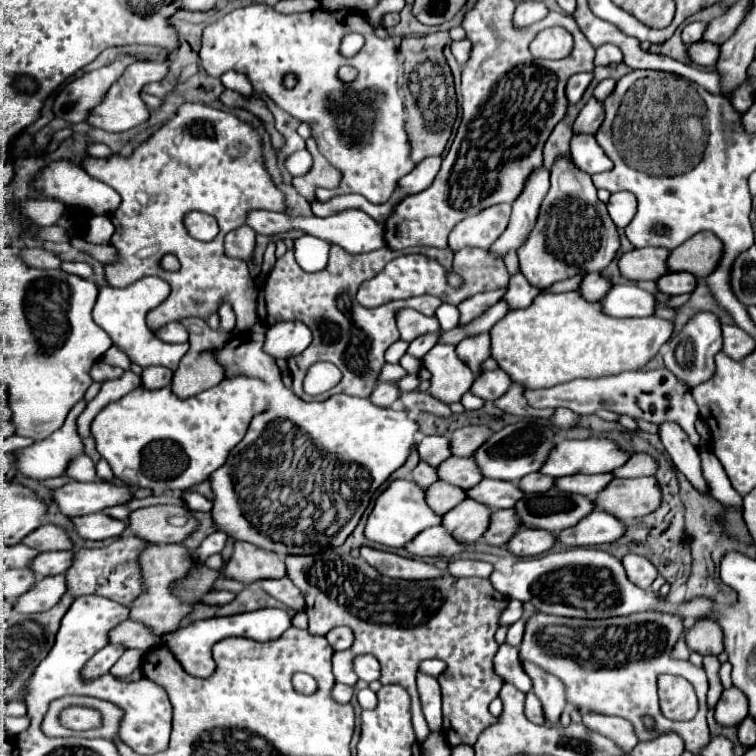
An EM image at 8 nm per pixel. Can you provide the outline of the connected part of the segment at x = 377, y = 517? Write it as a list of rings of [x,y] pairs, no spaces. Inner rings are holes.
[[[393,481],[375,501],[375,507],[365,525],[365,537],[373,543],[385,547],[403,547],[411,541],[417,531],[423,531],[431,525],[441,525],[441,517],[435,515],[425,503],[425,489],[417,487],[413,481]]]

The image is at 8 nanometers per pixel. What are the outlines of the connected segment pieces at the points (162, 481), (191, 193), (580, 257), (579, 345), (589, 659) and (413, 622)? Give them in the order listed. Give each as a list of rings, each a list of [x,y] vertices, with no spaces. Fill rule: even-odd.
[[[233,377],[223,379],[219,385],[189,397],[189,399],[177,399],[169,387],[149,391],[145,387],[137,387],[123,399],[107,405],[91,425],[91,435],[97,443],[97,451],[103,459],[111,465],[115,477],[121,481],[151,481],[151,483],[129,483],[133,487],[147,487],[151,491],[181,491],[189,489],[195,483],[201,483],[207,479],[211,471],[223,465],[223,459],[227,459],[227,451],[243,439],[247,431],[247,423],[251,421],[251,415],[257,415],[257,411],[263,411],[265,407],[265,387],[259,383],[259,379],[249,377]]]
[[[183,103],[173,119],[169,119],[161,129],[157,129],[147,141],[143,141],[129,157],[123,157],[119,153],[113,153],[109,157],[85,157],[82,160],[82,168],[95,179],[107,183],[121,195],[121,205],[109,213],[111,223],[115,225],[115,233],[109,239],[109,245],[115,247],[117,257],[115,263],[105,263],[105,279],[111,287],[127,287],[133,281],[155,275],[161,277],[171,285],[171,295],[151,309],[147,313],[147,327],[151,331],[161,329],[163,325],[171,321],[179,321],[183,317],[199,317],[207,319],[209,315],[217,313],[223,303],[229,303],[237,315],[237,331],[247,331],[253,323],[259,321],[257,317],[257,289],[255,281],[249,275],[247,263],[241,263],[239,259],[227,259],[223,255],[223,237],[243,225],[243,219],[247,211],[251,209],[267,209],[267,211],[283,211],[285,199],[283,193],[273,185],[269,173],[263,167],[261,159],[261,143],[259,135],[241,123],[237,117],[225,111],[217,111],[213,107],[205,107],[203,103]],[[181,135],[179,147],[175,145],[175,137]],[[137,191],[149,193],[149,203],[141,205],[135,199]],[[187,211],[203,211],[217,219],[219,223],[219,235],[213,241],[197,241],[191,235],[187,235],[187,229],[183,227],[183,215]],[[147,247],[155,247],[157,251],[146,252]],[[165,253],[177,255],[181,261],[181,269],[177,273],[165,273],[159,267],[159,259]]]
[[[559,155],[551,169],[551,189],[541,203],[537,223],[517,249],[521,273],[533,287],[545,289],[579,273],[601,273],[615,259],[617,249],[617,227],[611,221],[605,203],[599,201],[591,177],[583,175],[569,155]]]
[[[571,291],[571,293],[539,293],[529,307],[511,309],[503,319],[499,319],[493,325],[493,329],[489,333],[491,333],[491,357],[497,361],[499,369],[503,369],[511,377],[513,383],[519,383],[525,389],[543,389],[543,387],[555,387],[559,383],[567,383],[571,379],[599,379],[599,377],[607,377],[607,375],[617,375],[621,371],[635,371],[635,369],[643,367],[651,357],[657,355],[659,347],[671,337],[671,331],[673,331],[673,323],[665,321],[665,319],[659,319],[659,317],[643,317],[643,319],[615,319],[615,317],[607,317],[607,315],[599,313],[599,303],[587,303],[585,299],[579,299],[579,295],[575,295],[575,291]],[[551,345],[563,345],[565,347],[565,351],[559,355],[559,361],[557,361],[553,351],[551,351],[551,355],[543,355],[543,349],[547,349]]]
[[[535,611],[525,623],[523,643],[519,647],[519,659],[539,665],[543,671],[559,677],[565,685],[567,703],[571,703],[581,713],[593,711],[601,715],[623,717],[633,723],[639,741],[653,741],[663,733],[677,733],[685,749],[699,755],[707,747],[707,675],[703,667],[695,667],[689,661],[671,659],[671,649],[675,647],[683,631],[683,621],[675,615],[659,615],[653,611],[643,611],[627,617],[611,619],[567,619],[557,615],[547,615]],[[673,673],[685,677],[693,683],[699,697],[699,711],[691,721],[671,721],[665,719],[657,701],[657,675]],[[647,713],[655,719],[655,729],[647,731],[641,723],[641,715]]]
[[[335,553],[307,555],[307,557],[303,557],[303,555],[299,555],[299,557],[289,555],[289,557],[285,559],[285,565],[287,565],[287,577],[289,577],[289,579],[301,589],[301,593],[305,595],[305,613],[309,615],[309,631],[311,631],[313,635],[325,635],[329,629],[333,629],[333,627],[337,627],[337,625],[347,625],[347,627],[351,627],[353,633],[355,633],[355,641],[353,641],[351,649],[347,649],[347,651],[337,651],[333,654],[332,672],[336,682],[341,682],[350,686],[356,684],[358,677],[354,674],[352,661],[357,653],[371,653],[371,655],[375,655],[377,661],[381,663],[381,679],[379,679],[379,681],[381,681],[383,685],[397,683],[397,685],[401,685],[401,687],[407,687],[407,683],[415,683],[415,673],[417,673],[417,667],[419,667],[419,663],[421,663],[423,659],[441,659],[441,661],[447,663],[447,669],[439,675],[441,693],[443,693],[443,735],[447,737],[447,741],[449,741],[451,745],[459,745],[459,743],[475,745],[475,741],[477,741],[477,737],[481,735],[481,731],[483,731],[485,727],[489,727],[489,723],[495,723],[495,717],[489,713],[487,707],[489,707],[489,703],[499,695],[499,691],[501,691],[501,687],[503,687],[503,681],[493,673],[493,657],[495,657],[495,653],[497,653],[497,649],[499,649],[499,645],[495,647],[494,635],[495,631],[497,631],[499,613],[507,607],[509,601],[507,601],[505,595],[501,595],[499,591],[493,589],[493,585],[491,585],[489,579],[455,579],[455,577],[443,577],[443,579],[435,579],[435,581],[431,581],[431,579],[429,579],[429,581],[405,581],[405,579],[391,579],[391,577],[385,577],[385,575],[379,577],[379,573],[377,573],[371,565],[367,565],[365,559],[361,559],[361,557],[343,559],[343,557],[335,555]]]

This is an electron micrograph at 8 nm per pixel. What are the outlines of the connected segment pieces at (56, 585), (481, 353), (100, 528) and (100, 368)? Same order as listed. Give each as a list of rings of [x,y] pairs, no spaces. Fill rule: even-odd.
[[[53,575],[53,577],[43,577],[35,581],[35,585],[25,591],[13,605],[15,613],[37,613],[37,611],[47,611],[51,609],[61,595],[65,593],[65,579],[63,575]]]
[[[479,333],[463,339],[457,345],[457,355],[477,376],[481,373],[481,363],[489,357],[489,333]]]
[[[91,513],[91,515],[81,515],[71,519],[75,531],[83,539],[109,539],[109,537],[119,537],[127,529],[125,521],[111,519],[105,513]]]
[[[97,361],[95,367],[91,369],[91,377],[93,377],[93,381],[99,381],[99,383],[109,381],[109,379],[117,379],[117,377],[121,377],[121,375],[123,375],[123,369],[109,367],[109,365],[103,363],[103,361]]]

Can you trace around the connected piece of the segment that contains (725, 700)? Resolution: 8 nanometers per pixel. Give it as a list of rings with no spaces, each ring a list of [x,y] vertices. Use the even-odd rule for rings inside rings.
[[[735,687],[725,689],[715,705],[715,721],[725,727],[737,727],[745,717],[747,717],[747,697]]]

